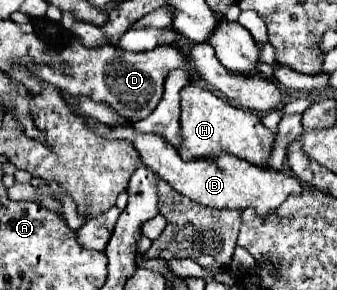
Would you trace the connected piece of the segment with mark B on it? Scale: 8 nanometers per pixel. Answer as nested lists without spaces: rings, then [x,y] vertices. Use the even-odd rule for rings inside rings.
[[[87,120],[87,124],[91,128],[97,128],[97,132],[101,132],[101,136],[129,140],[135,146],[135,150],[141,154],[141,160],[149,168],[153,168],[153,172],[157,172],[165,182],[169,182],[179,194],[191,198],[197,204],[209,206],[209,208],[217,208],[217,210],[253,208],[257,212],[257,216],[267,218],[289,196],[301,196],[305,190],[295,176],[289,176],[289,174],[283,174],[277,170],[265,172],[265,168],[253,168],[253,164],[245,164],[243,160],[233,160],[233,156],[223,156],[221,160],[183,162],[179,152],[173,150],[169,146],[169,142],[163,140],[161,136],[139,134],[133,130],[133,126],[129,126],[129,128],[101,128],[101,124],[97,124],[95,120]]]

